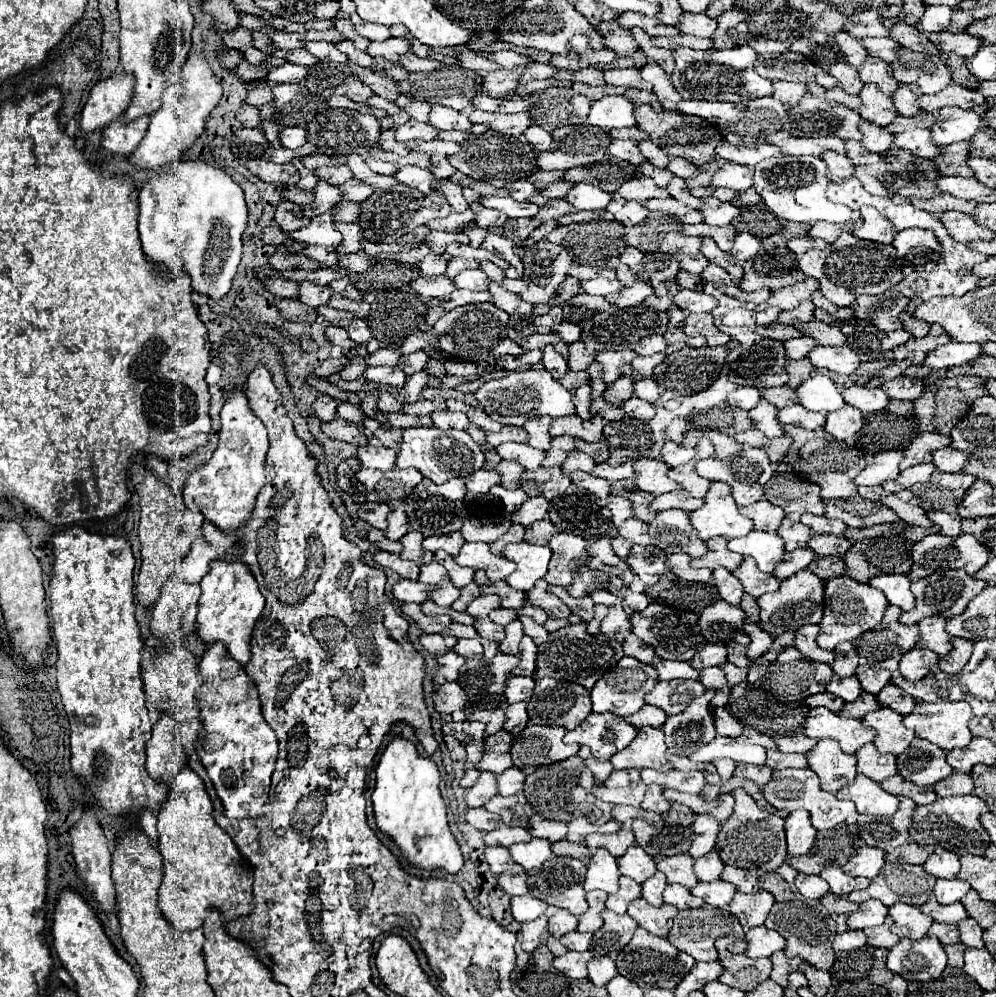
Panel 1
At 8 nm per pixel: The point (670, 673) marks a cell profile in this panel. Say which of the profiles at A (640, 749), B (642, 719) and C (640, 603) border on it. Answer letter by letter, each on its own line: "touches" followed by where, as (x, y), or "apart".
A: apart
B: apart
C: apart

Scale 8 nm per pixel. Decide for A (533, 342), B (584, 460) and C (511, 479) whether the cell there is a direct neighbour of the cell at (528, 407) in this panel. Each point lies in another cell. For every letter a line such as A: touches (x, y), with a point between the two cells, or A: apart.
A: apart
B: apart
C: apart

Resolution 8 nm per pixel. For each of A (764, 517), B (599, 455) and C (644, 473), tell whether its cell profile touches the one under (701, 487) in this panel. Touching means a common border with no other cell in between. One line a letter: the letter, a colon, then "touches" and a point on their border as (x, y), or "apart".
A: apart
B: apart
C: touches (678, 482)

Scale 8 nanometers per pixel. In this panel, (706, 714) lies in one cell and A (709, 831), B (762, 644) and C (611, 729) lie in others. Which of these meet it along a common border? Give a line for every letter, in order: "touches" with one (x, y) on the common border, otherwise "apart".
A: apart
B: apart
C: apart

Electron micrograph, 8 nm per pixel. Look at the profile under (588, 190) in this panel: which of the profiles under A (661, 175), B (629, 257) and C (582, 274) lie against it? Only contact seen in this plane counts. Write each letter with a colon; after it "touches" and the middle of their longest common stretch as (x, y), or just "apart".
A: apart
B: apart
C: apart

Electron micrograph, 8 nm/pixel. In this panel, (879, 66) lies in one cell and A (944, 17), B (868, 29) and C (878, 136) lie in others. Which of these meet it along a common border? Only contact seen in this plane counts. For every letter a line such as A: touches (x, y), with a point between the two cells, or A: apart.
A: apart
B: apart
C: apart

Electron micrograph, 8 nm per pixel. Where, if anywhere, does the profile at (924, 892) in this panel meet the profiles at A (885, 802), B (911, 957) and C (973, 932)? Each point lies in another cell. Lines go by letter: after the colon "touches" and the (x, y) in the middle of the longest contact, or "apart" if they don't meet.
A: apart
B: apart
C: apart

